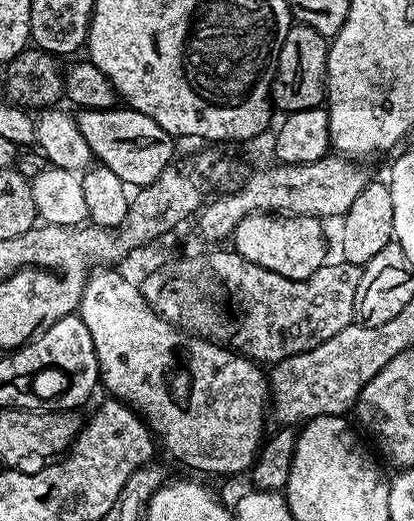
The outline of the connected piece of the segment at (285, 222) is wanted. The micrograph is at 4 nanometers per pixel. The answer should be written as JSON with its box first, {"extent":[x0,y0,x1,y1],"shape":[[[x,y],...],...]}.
{"extent":[231,213,328,280],"shape":[[[252,213],[232,232],[231,244],[250,263],[277,272],[290,280],[306,280],[322,267],[328,256],[321,218]]]}

